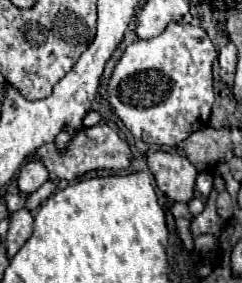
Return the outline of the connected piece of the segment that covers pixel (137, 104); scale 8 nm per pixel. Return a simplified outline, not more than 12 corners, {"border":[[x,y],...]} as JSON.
{"border":[[169,24],[135,40],[107,100],[145,144],[207,128],[217,50]]}

